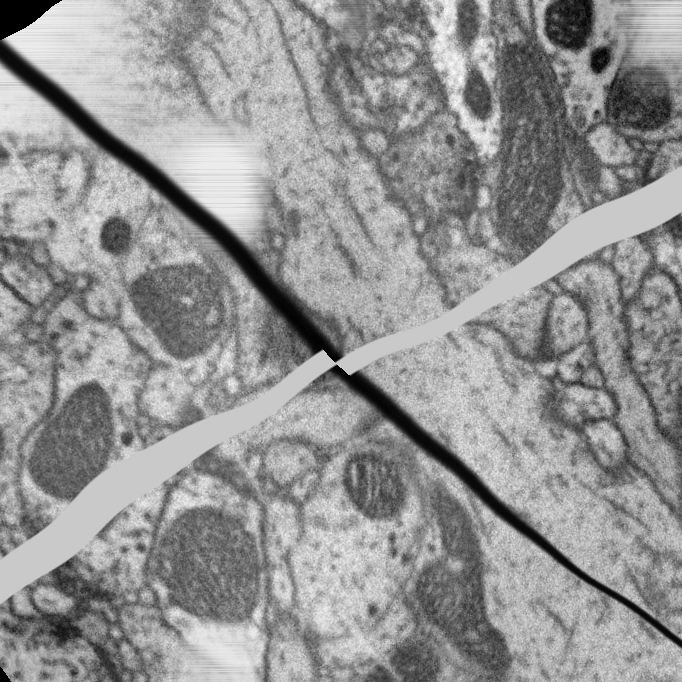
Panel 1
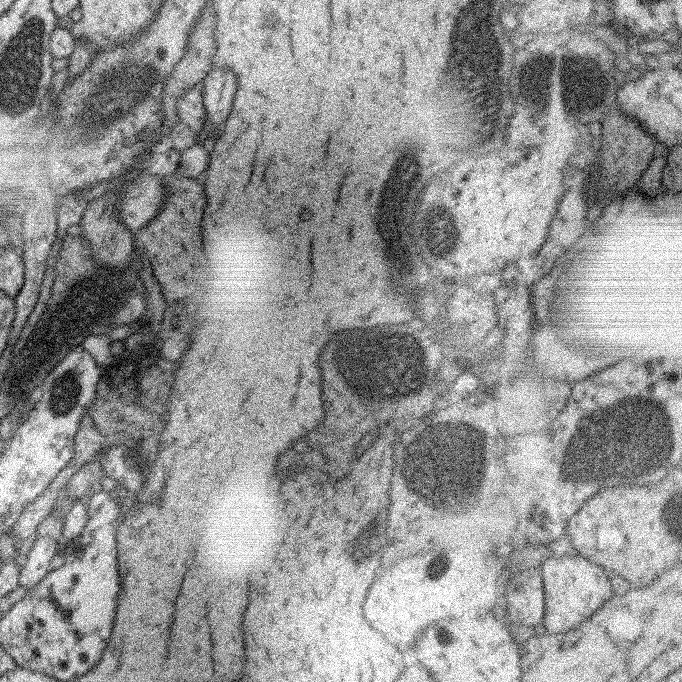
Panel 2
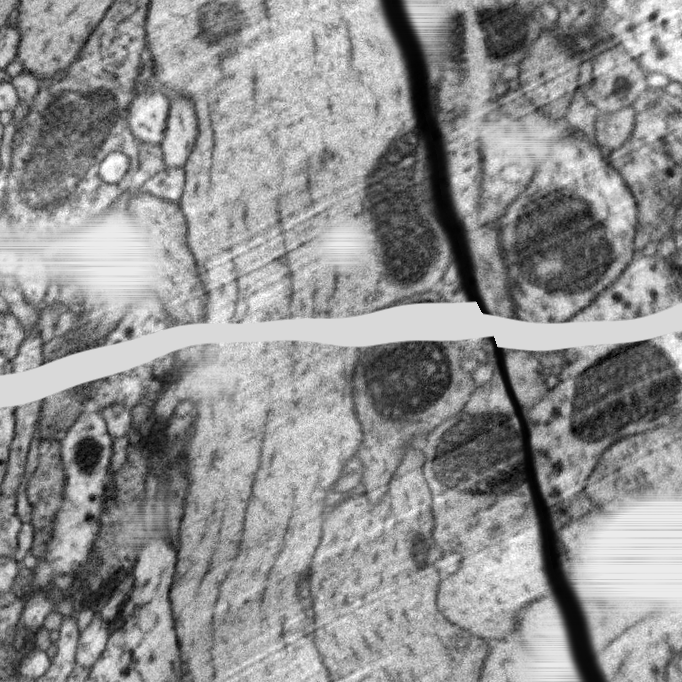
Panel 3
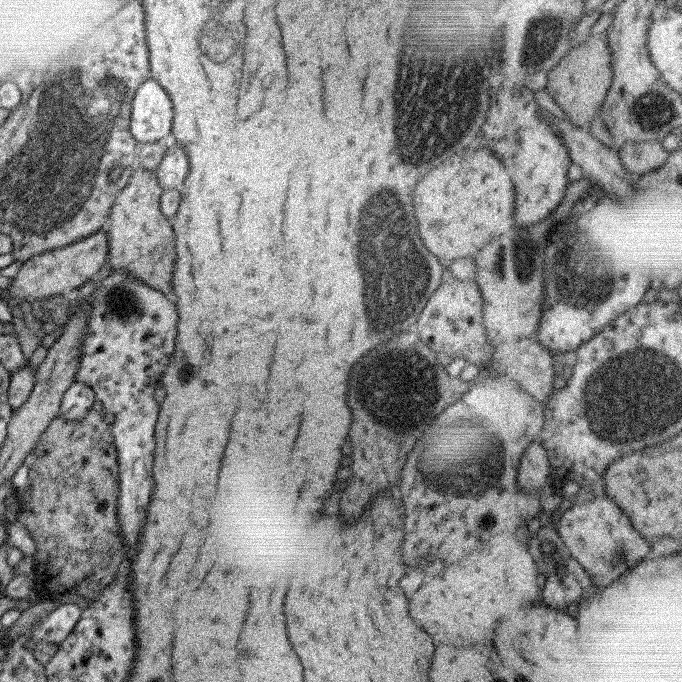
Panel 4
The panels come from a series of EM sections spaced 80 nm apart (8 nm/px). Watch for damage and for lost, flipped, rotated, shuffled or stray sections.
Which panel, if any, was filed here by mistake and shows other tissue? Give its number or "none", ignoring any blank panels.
none

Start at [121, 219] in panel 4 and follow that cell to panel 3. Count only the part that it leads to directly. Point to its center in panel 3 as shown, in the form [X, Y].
[163, 263]

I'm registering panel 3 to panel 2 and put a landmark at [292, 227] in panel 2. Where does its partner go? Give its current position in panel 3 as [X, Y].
[285, 229]

